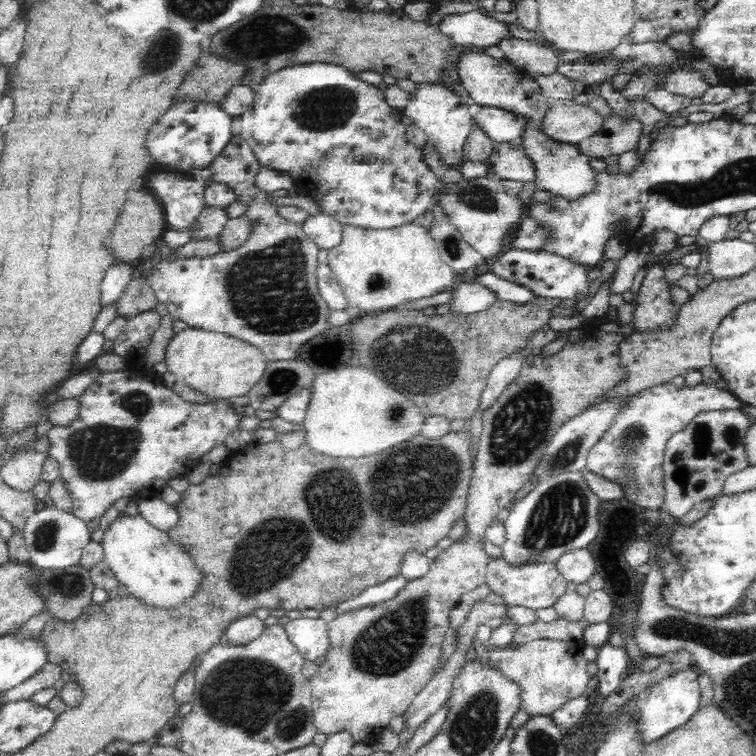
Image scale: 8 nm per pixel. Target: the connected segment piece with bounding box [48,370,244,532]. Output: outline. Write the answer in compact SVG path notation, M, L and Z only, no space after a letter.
M120 370L120 372L104 372L104 374L100 374L92 384L88 384L86 386L86 390L80 394L80 398L78 398L78 418L76 418L76 422L72 422L70 426L60 426L60 428L52 428L48 434L50 434L50 454L48 456L52 456L52 458L56 458L58 460L58 464L60 464L60 474L64 476L64 480L66 480L66 484L68 484L68 490L72 492L72 502L74 502L74 514L76 516L80 516L86 524L88 524L88 528L94 532L98 526L100 526L100 518L104 516L104 512L108 510L108 508L112 508L114 506L114 502L116 500L120 500L120 498L124 498L124 496L128 496L128 498L144 498L144 496L150 496L150 492L154 494L154 492L160 492L164 486L168 486L168 482L172 480L172 478L184 478L198 462L200 462L200 458L204 456L204 454L208 454L214 446L220 446L220 444L224 444L226 442L226 438L228 436L232 436L238 428L240 428L240 420L244 418L242 414L236 414L236 410L234 410L236 406L230 402L230 400L222 400L222 398L216 398L216 400L210 400L210 402L206 402L206 404L190 404L190 402L184 402L178 394L174 394L166 384L164 384L164 380L162 380L162 376L158 376L158 374L154 374L152 378L146 378L146 376L140 376L140 374L136 374L136 376L132 376L132 372L130 370Z

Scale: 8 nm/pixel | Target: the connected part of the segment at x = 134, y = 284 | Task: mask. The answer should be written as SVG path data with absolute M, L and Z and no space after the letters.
M138 276L134 278L128 288L122 292L122 296L118 298L118 312L120 316L124 318L134 318L138 314L144 314L144 312L154 312L156 306L160 304L156 292L152 290L152 284L146 276Z

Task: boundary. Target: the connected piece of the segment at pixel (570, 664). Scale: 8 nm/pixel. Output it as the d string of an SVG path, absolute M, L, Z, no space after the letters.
M534 640L520 646L492 648L486 646L490 664L498 664L502 672L516 680L522 686L522 710L532 718L544 716L550 718L558 708L568 704L570 700L580 700L582 696L590 696L586 684L588 676L588 660L582 656L582 644L578 642L558 642L558 640Z

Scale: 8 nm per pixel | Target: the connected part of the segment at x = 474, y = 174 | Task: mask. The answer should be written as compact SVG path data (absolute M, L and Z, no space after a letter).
M418 82L416 84L416 90L410 94L408 106L404 112L404 116L410 118L414 126L422 128L422 132L428 138L428 144L432 144L436 148L436 152L440 154L442 164L450 166L450 170L460 174L464 180L490 176L490 170L486 164L466 160L466 142L468 142L470 132L474 128L472 112L474 112L472 106L462 102L450 88L446 88L442 84L430 84L430 82Z

